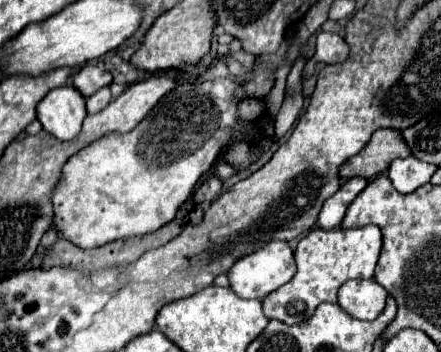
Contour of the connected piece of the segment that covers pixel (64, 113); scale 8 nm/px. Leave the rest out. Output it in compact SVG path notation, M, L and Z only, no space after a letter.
M73 85L55 87L37 105L37 119L43 129L59 141L73 139L81 131L85 115L85 97Z

